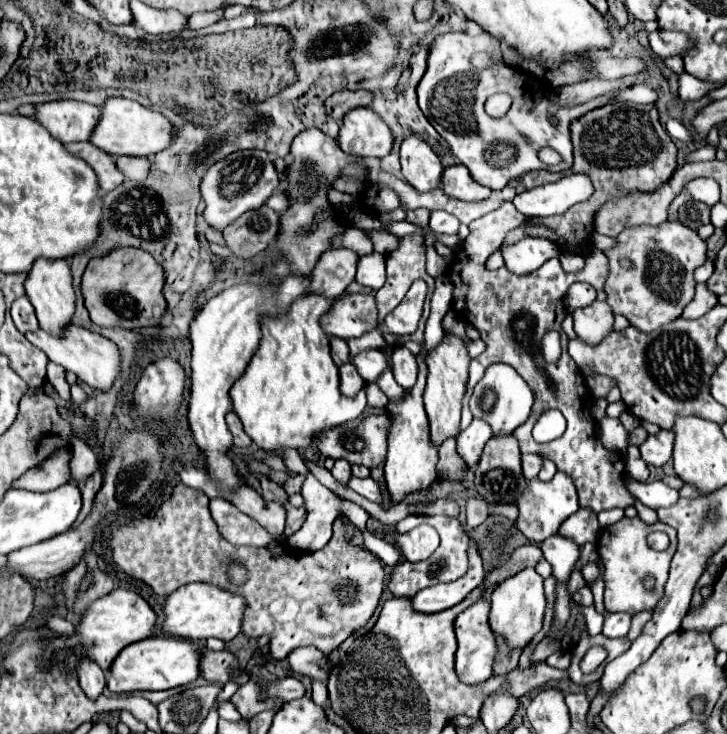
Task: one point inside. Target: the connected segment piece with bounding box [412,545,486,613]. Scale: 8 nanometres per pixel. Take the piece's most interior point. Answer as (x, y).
(434, 599)

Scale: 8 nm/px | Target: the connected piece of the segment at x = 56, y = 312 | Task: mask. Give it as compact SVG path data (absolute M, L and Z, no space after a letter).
M36 259L32 269L28 271L28 279L24 283L26 295L30 303L36 309L36 317L40 321L40 327L46 329L52 335L58 335L62 327L70 323L70 317L74 315L74 289L72 289L72 275L70 275L70 263L68 259Z

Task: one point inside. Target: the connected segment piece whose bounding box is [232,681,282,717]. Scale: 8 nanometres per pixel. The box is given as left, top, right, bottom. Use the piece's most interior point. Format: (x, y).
(247, 699)

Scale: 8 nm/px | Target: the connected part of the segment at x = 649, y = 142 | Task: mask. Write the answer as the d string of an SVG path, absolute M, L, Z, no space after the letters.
M608 103L576 119L570 125L570 135L574 145L572 171L584 171L590 177L594 183L594 195L560 215L560 225L554 225L554 231L566 241L586 247L590 231L594 229L590 215L594 217L598 207L612 197L620 197L632 191L656 191L674 173L678 149L666 129L660 125L658 111L652 103Z

